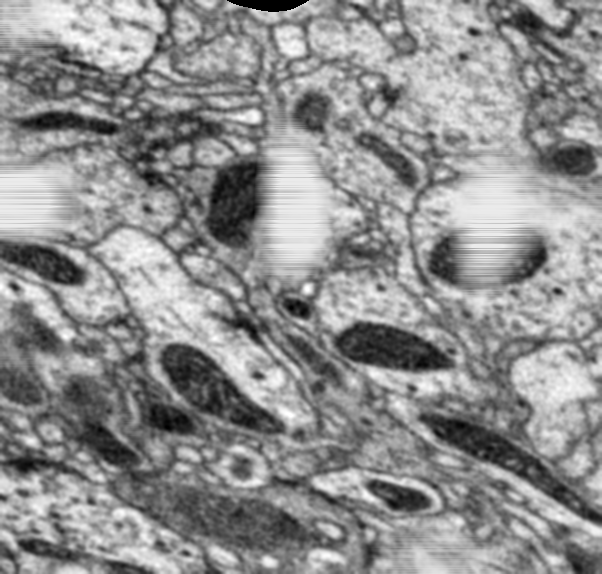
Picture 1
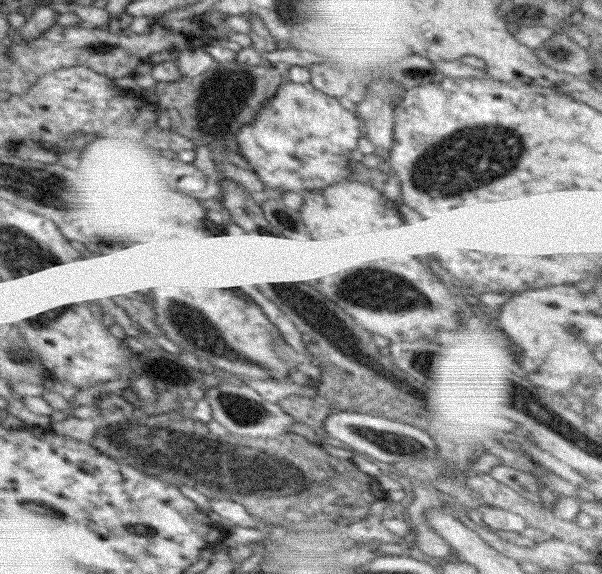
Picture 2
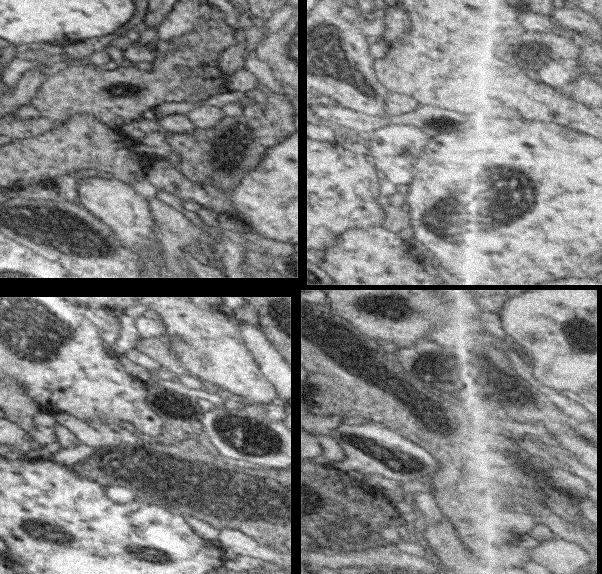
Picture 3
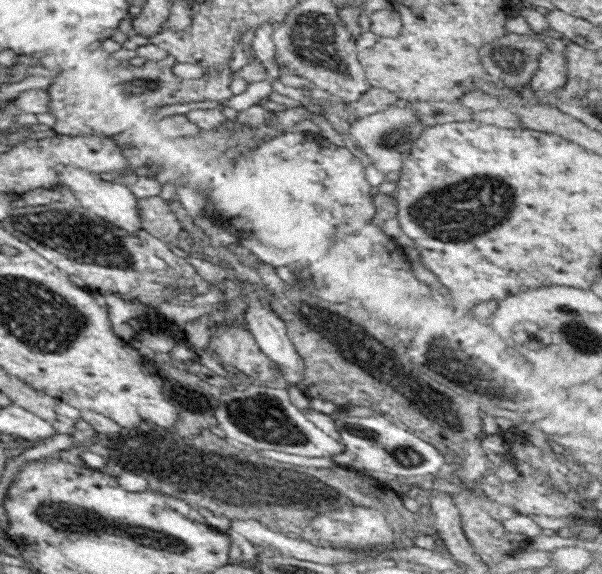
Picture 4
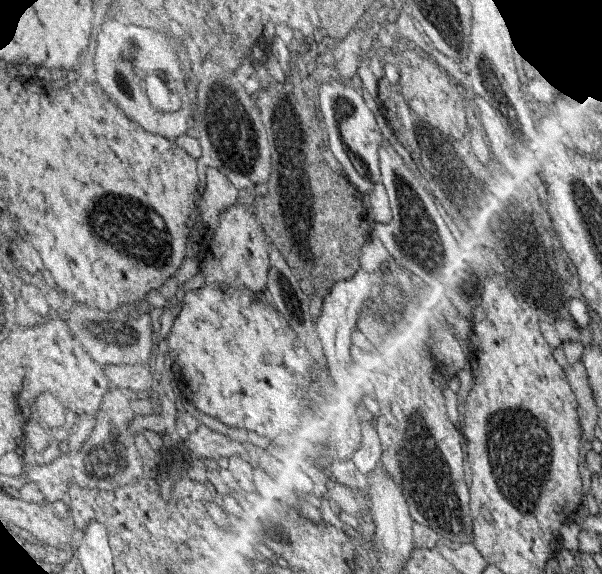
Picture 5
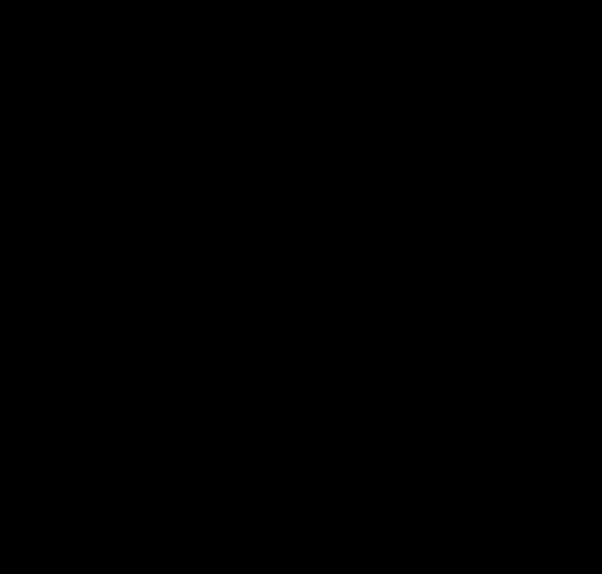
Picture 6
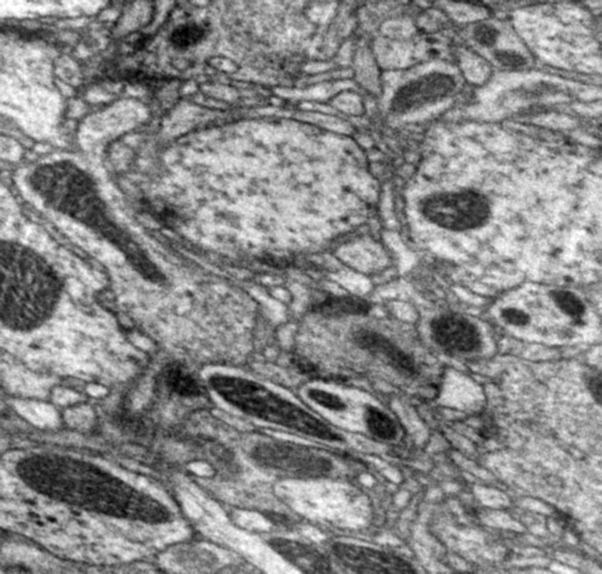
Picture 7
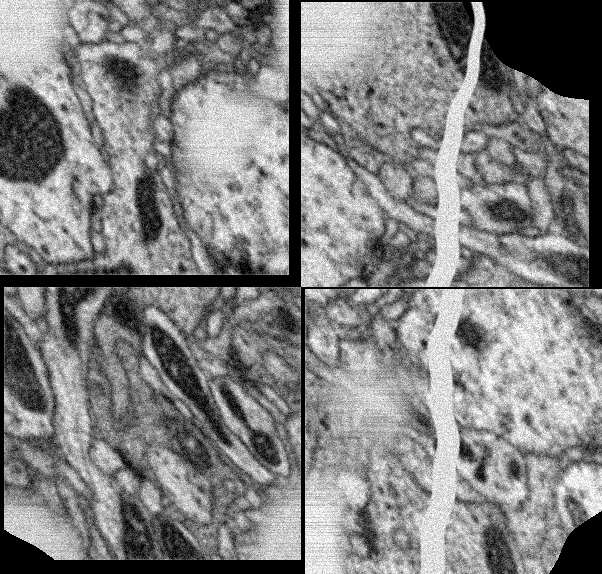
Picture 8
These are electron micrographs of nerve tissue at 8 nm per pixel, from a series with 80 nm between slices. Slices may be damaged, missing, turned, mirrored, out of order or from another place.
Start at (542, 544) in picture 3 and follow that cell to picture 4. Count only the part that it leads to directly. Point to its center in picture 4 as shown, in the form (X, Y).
(567, 560)

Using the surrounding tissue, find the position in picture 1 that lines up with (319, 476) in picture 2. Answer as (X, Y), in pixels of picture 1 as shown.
(317, 532)

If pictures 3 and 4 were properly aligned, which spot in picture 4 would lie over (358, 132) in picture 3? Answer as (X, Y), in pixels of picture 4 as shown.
(347, 124)

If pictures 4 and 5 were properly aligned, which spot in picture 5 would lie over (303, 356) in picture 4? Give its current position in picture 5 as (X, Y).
(343, 250)

